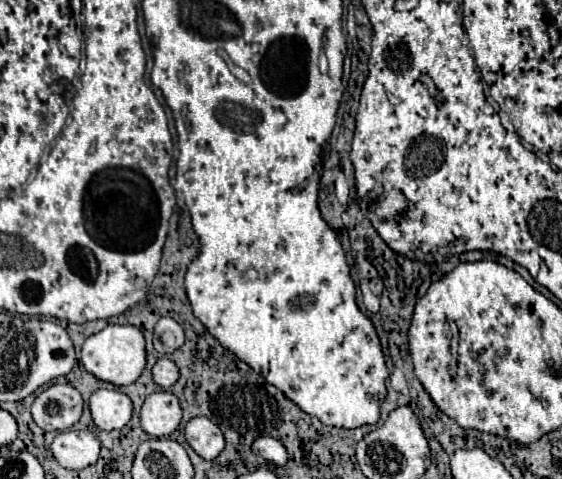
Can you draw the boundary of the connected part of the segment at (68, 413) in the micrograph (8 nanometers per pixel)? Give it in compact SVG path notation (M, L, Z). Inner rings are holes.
M52 384L36 396L30 412L42 430L66 430L80 420L82 408L84 400L74 386Z

